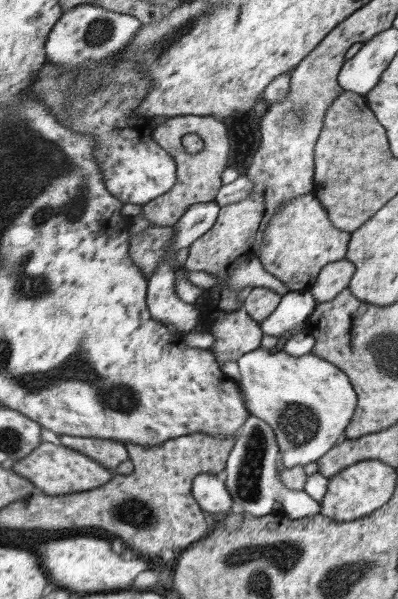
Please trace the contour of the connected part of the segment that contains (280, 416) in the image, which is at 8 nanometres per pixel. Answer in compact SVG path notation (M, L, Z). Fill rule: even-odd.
M263 347L242 355L237 363L248 413L273 428L286 468L316 462L344 438L358 397L349 376L339 367L311 352L295 357Z

